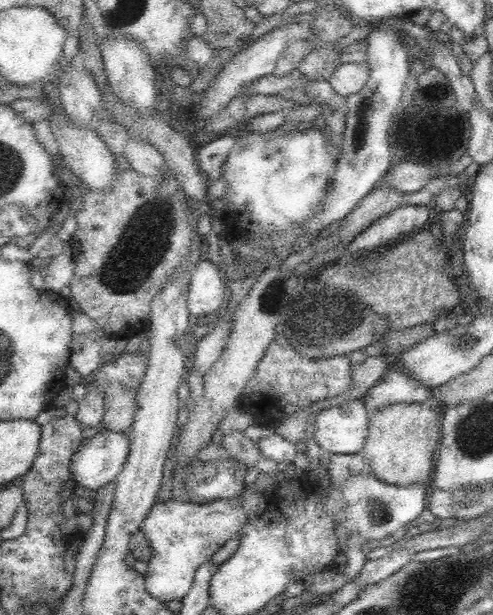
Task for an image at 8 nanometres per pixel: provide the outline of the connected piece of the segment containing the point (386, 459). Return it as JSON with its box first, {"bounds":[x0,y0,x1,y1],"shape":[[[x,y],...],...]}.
{"bounds":[361,404,442,486],"shape":[[[386,404],[369,416],[367,437],[361,452],[374,477],[392,486],[431,484],[432,454],[442,438],[440,420],[434,409],[421,404]]]}

